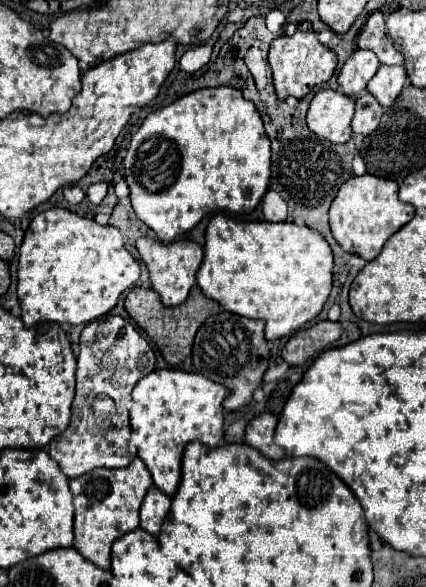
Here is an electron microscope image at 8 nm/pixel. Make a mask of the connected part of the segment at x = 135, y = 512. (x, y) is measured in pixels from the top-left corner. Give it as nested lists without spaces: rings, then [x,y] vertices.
[[[135,458],[127,468],[97,468],[69,480],[75,506],[75,548],[79,554],[101,570],[109,570],[111,544],[123,534],[139,528],[139,506],[151,486],[153,482],[149,478],[149,470],[141,458]]]

